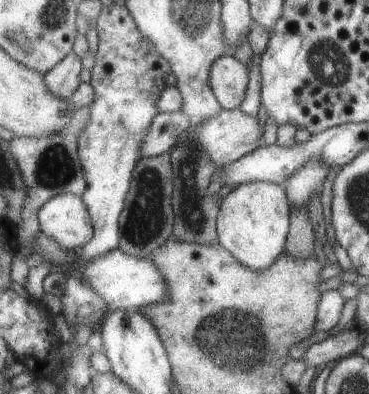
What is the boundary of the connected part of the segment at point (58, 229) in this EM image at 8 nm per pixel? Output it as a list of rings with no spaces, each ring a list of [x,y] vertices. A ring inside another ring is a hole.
[[[78,195],[54,196],[40,209],[39,223],[41,231],[68,251],[80,251],[94,238],[90,211]]]

